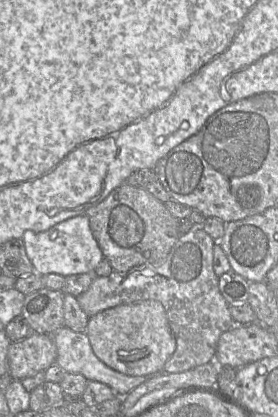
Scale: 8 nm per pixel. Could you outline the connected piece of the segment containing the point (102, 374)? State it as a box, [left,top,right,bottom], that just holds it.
[52,326,151,397]

